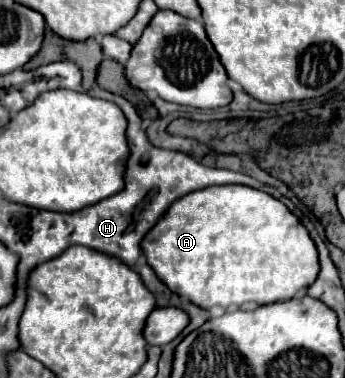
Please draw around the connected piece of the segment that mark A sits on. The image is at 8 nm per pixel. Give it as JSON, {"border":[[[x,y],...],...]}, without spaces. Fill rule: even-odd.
{"border":[[[209,186],[189,192],[175,200],[171,208],[141,240],[141,250],[157,278],[175,294],[189,298],[195,306],[241,306],[245,302],[271,304],[283,302],[305,290],[319,274],[319,258],[305,226],[287,210],[287,206],[267,192],[249,186]]]}

